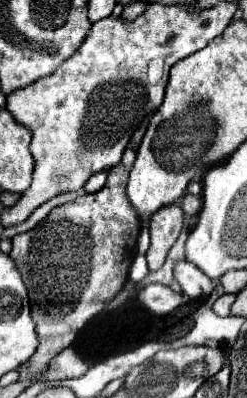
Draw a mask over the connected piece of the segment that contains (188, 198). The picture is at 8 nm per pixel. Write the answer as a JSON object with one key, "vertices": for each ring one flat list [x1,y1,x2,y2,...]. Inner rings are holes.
{"vertices":[[185,193,181,207,183,207,183,211,187,215,195,215,201,209,201,197,199,195,191,195,191,193]]}

